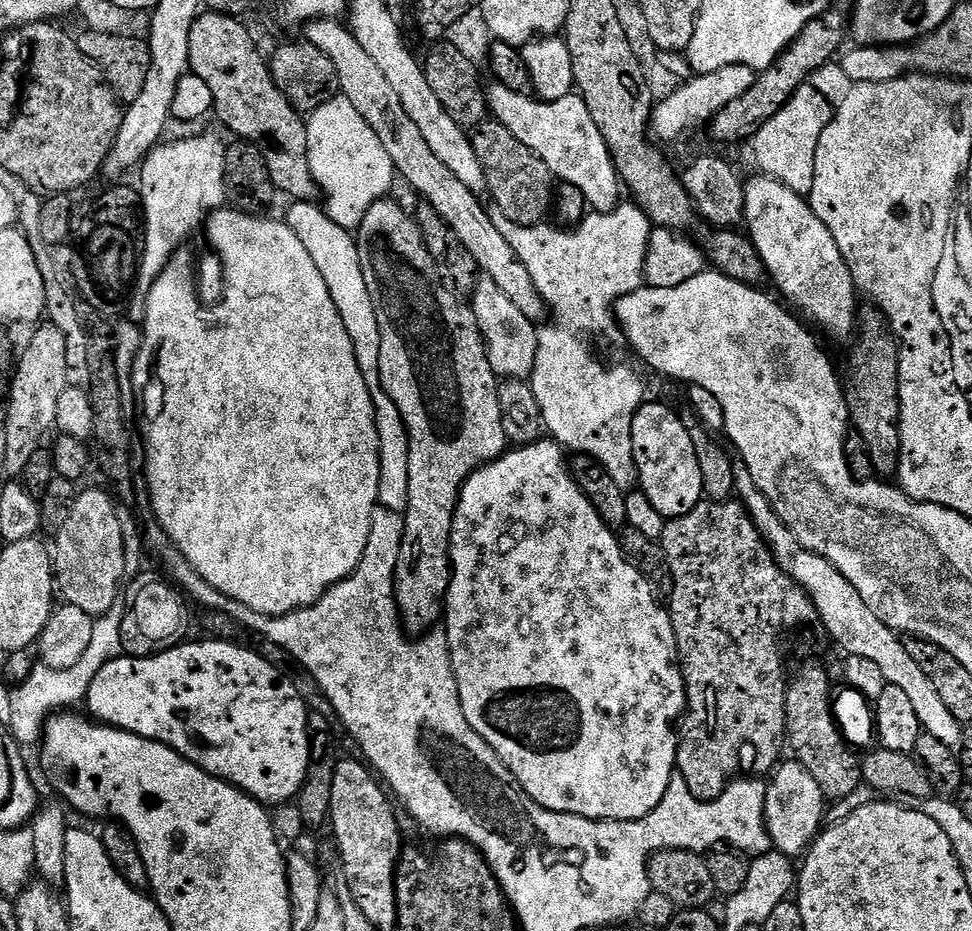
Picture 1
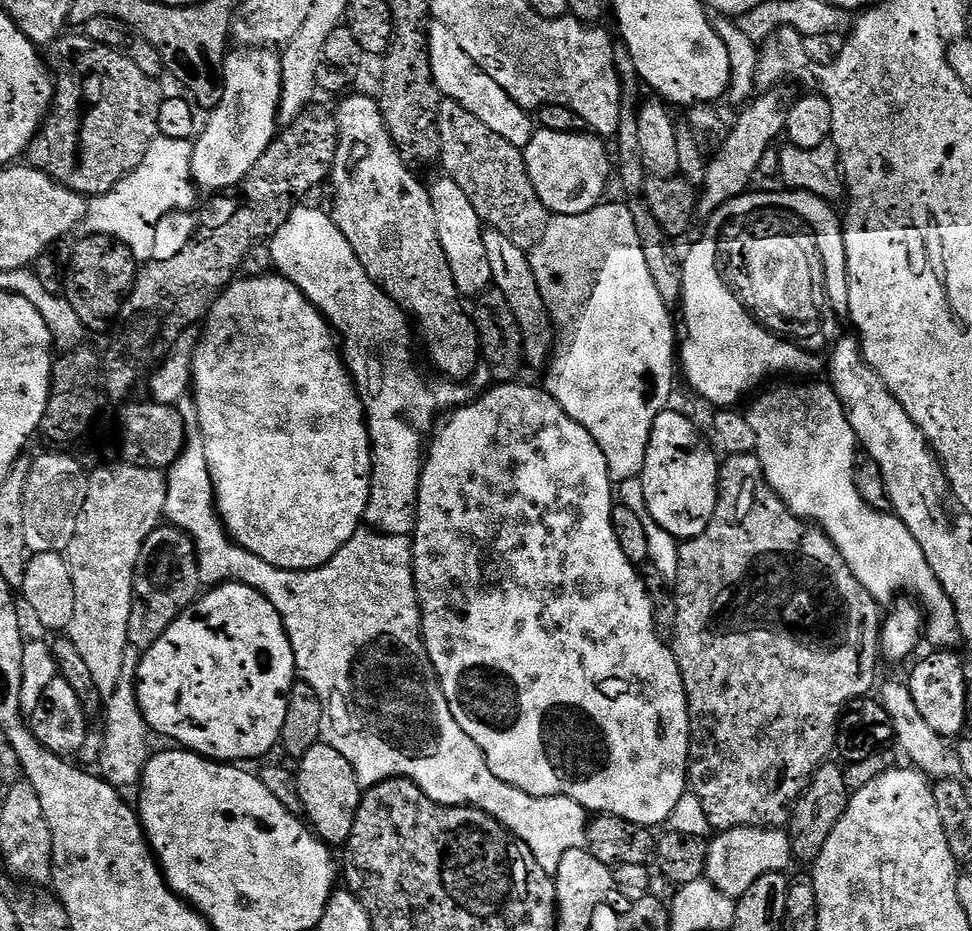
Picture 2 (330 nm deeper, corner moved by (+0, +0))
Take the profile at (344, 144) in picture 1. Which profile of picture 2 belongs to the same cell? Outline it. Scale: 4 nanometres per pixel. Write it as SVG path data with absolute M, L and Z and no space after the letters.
M157 136L150 146L146 158L126 178L122 178L106 194L93 196L88 200L88 212L84 215L82 232L84 236L112 236L123 242L138 262L151 262L154 256L154 236L162 218L171 212L191 209L196 200L197 185L192 178L192 140L171 140Z

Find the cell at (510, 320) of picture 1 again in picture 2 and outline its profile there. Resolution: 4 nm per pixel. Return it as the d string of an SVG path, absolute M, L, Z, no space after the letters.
M441 178L430 184L430 191L434 218L438 222L438 242L442 242L446 262L450 262L450 274L454 274L454 286L460 291L461 297L479 298L493 287L490 258L486 258L484 241L486 225L480 220L473 203L466 198L465 191L458 186L458 183Z

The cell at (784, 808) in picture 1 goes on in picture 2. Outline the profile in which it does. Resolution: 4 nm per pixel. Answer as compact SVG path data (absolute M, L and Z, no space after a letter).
M729 828L711 837L708 845L708 871L706 879L724 895L738 898L762 878L762 874L771 872L787 873L788 863L793 863L792 838L787 831L779 828Z

